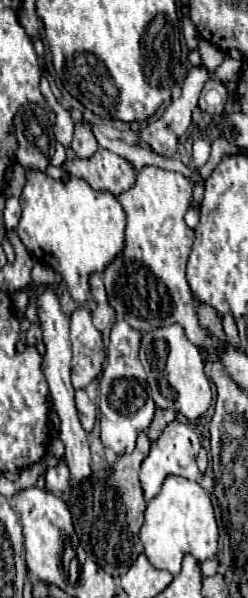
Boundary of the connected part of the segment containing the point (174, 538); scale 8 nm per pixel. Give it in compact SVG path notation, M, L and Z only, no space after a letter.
M168 477L158 497L146 505L144 525L140 529L144 553L156 569L166 569L172 575L180 573L184 555L192 555L198 563L214 559L218 551L218 525L210 495L196 483L184 477Z

